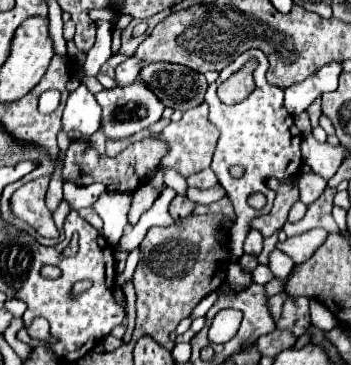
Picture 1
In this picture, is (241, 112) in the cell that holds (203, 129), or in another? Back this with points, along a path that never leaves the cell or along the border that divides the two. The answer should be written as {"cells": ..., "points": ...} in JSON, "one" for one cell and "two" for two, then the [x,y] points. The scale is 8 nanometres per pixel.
{"cells":"two","points":[[205,102],[209,107],[210,121],[220,130],[220,138],[218,139],[218,144],[216,145],[216,150],[213,154],[211,168]]}

